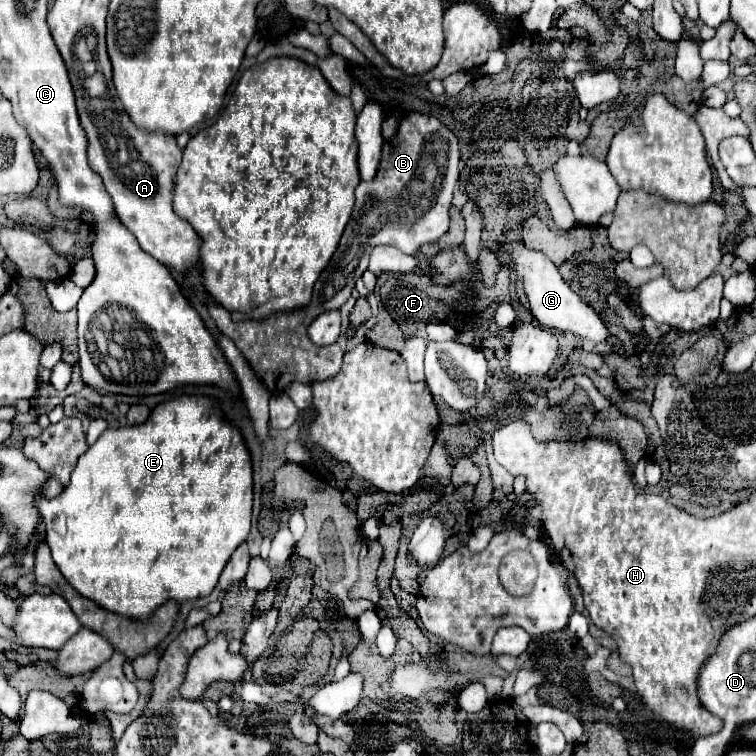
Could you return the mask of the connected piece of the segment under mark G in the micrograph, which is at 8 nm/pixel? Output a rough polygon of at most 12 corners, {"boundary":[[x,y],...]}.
{"boundary":[[503,244],[545,328],[605,342],[609,330],[541,252]]}

